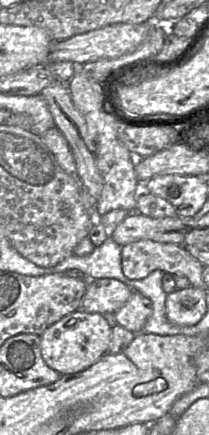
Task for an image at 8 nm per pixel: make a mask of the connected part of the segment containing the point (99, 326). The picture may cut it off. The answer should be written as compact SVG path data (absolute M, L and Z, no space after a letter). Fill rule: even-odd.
M78 309L49 326L40 335L41 354L45 363L62 376L81 372L108 353L112 337L112 316Z

